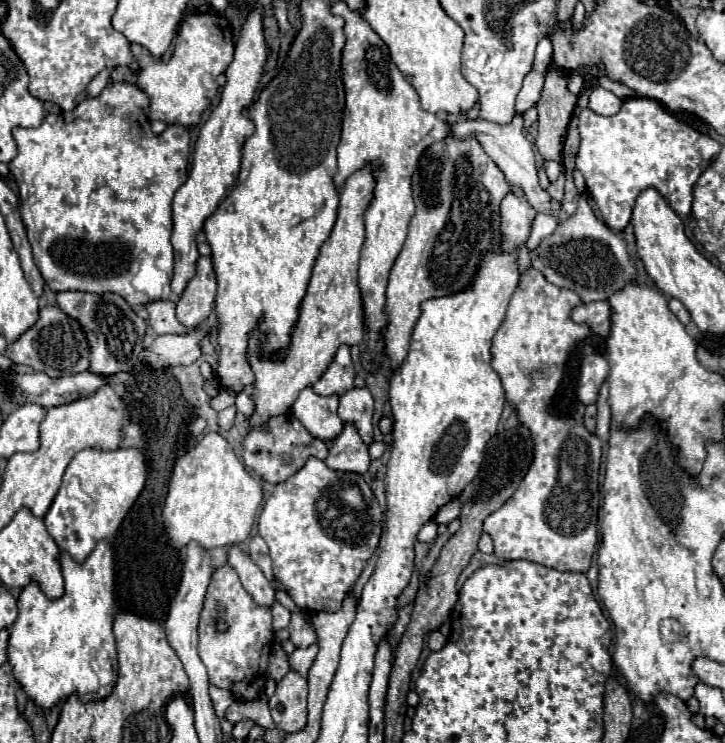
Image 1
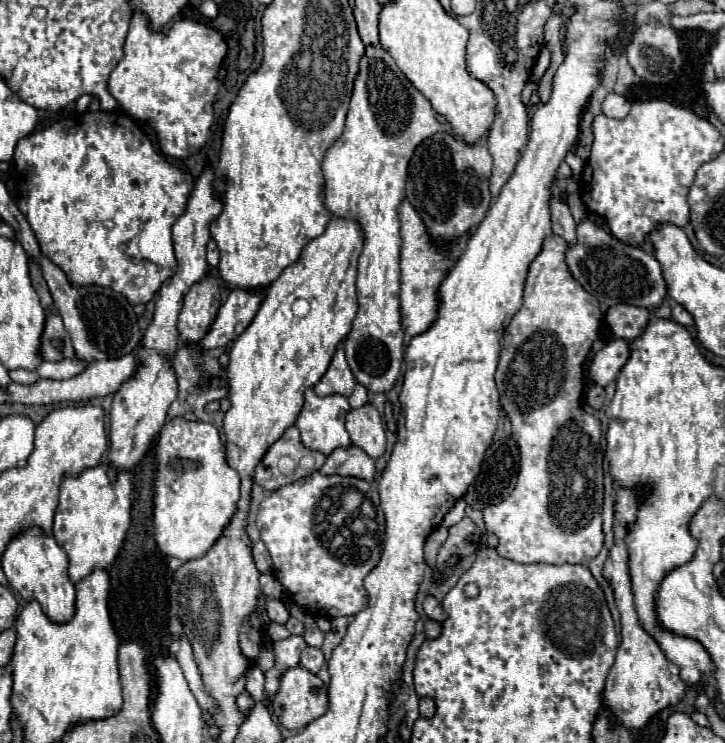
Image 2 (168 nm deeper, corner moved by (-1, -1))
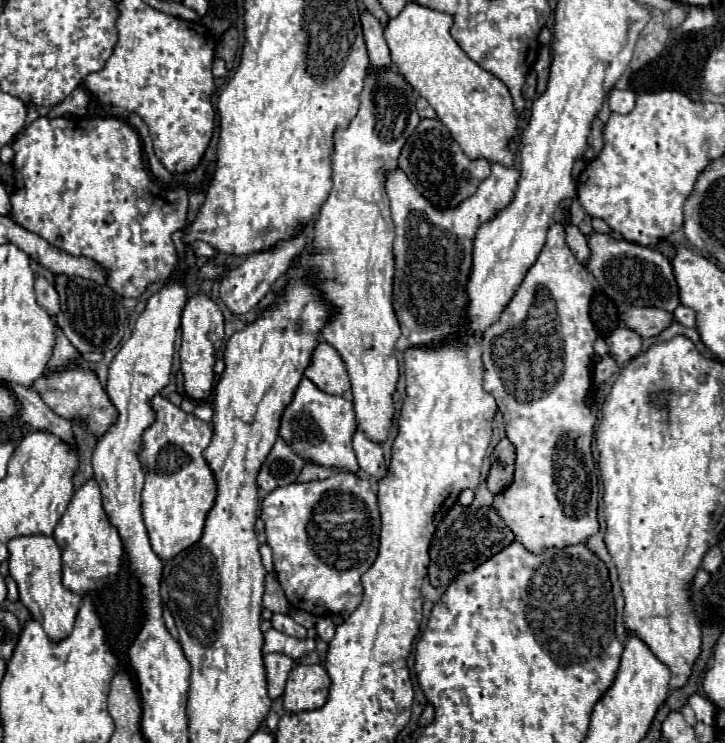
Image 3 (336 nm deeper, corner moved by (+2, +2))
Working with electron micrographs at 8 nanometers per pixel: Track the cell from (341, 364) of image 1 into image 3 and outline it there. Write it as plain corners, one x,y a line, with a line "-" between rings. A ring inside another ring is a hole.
319,339
311,355
311,363
305,371
305,377
311,379
321,391
329,395
343,395
351,387
349,375
339,353
323,339

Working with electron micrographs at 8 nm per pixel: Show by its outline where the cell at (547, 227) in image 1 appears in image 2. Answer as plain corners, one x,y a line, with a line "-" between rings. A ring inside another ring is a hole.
556,234
546,236
540,254
534,258
534,262
528,268
528,276
526,276
526,284
524,284
524,298
522,298
522,308
514,314
510,326
504,332
502,338
502,352
500,352
500,362
498,362
498,370
496,370
496,386
500,392
500,404
506,410
510,422
512,422
512,436
518,442
520,448
520,474
518,474
518,482
514,492
502,500
500,504
488,506
484,508
484,524
486,524
486,532
494,534
498,538
498,554
502,558
508,558
512,562
522,562
522,564
534,564
534,562
546,562
546,564
588,564
590,560
594,560
598,556
598,552
602,550
602,542
604,542
604,534
602,534
602,494
604,494
604,486
602,486
602,460
604,454
600,450
600,440
602,440
602,426
600,420
594,418
592,414
586,414
580,406
580,392
582,392
582,364
592,348
592,342
598,338
600,332
600,320
602,320
602,312
598,306
598,300
588,294
578,282
572,280
568,266
564,262
564,252
566,252
566,240
558,238

